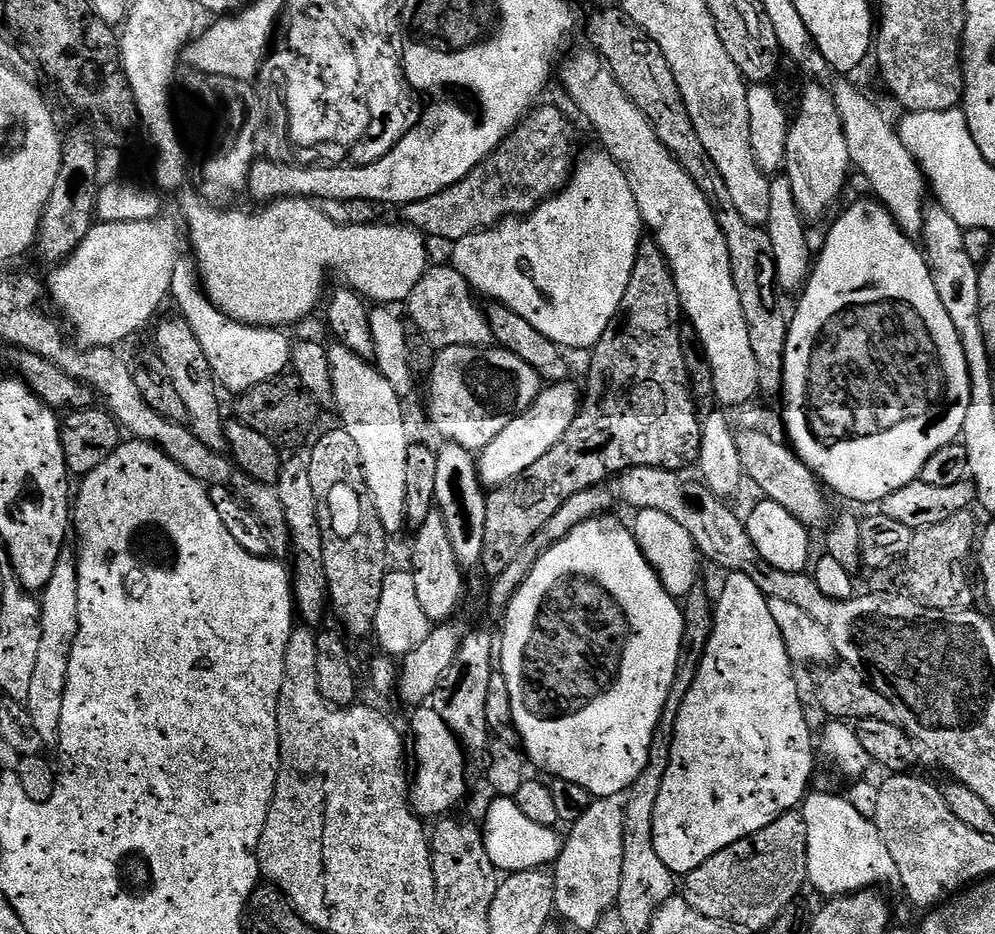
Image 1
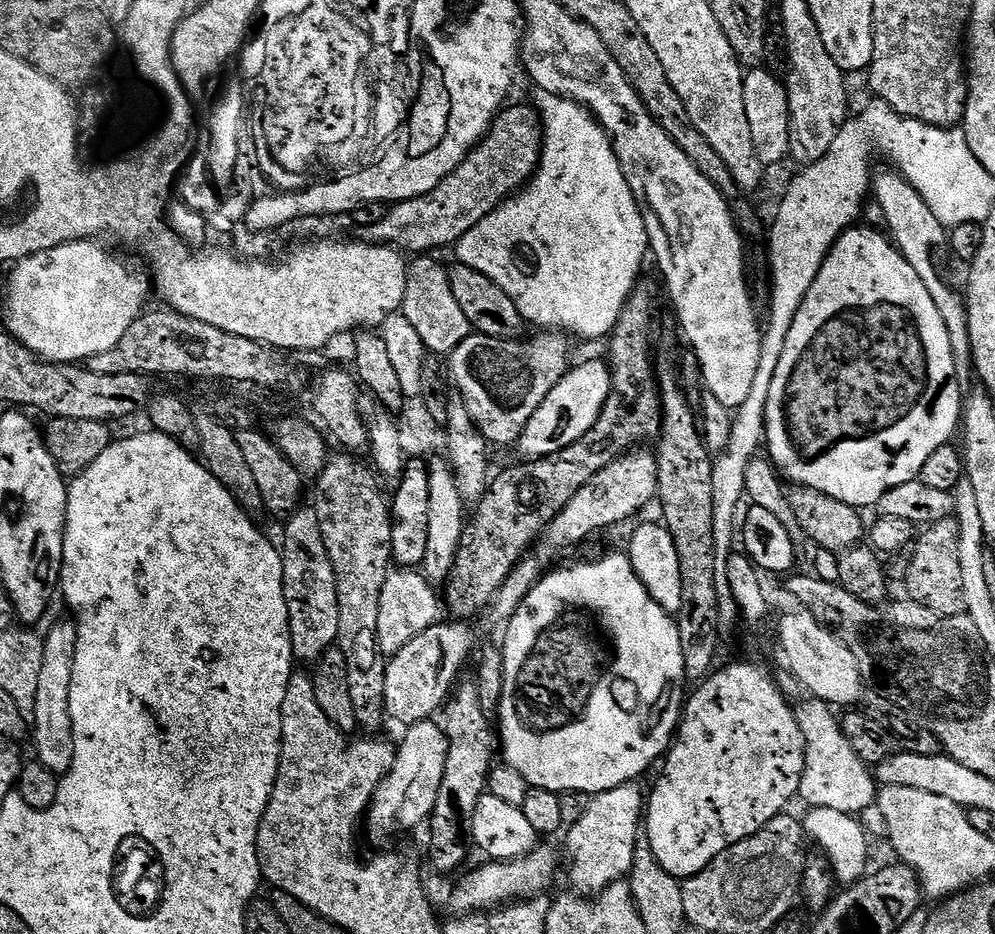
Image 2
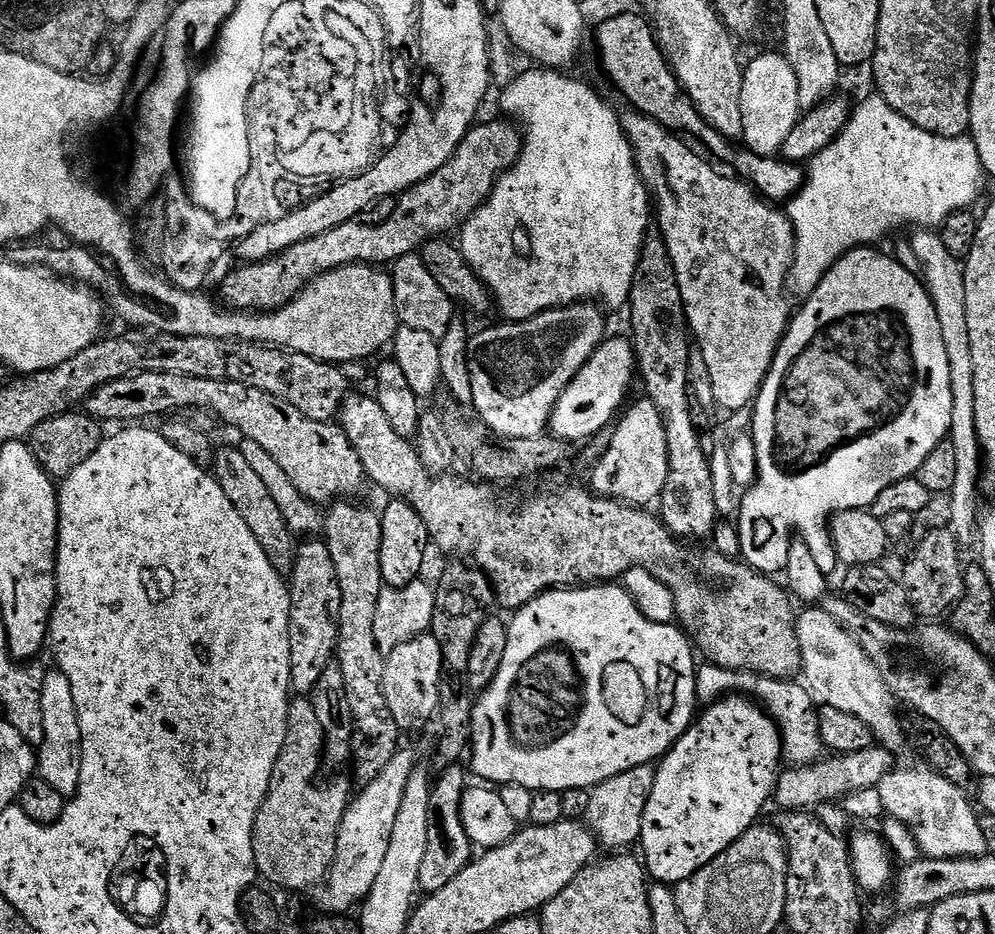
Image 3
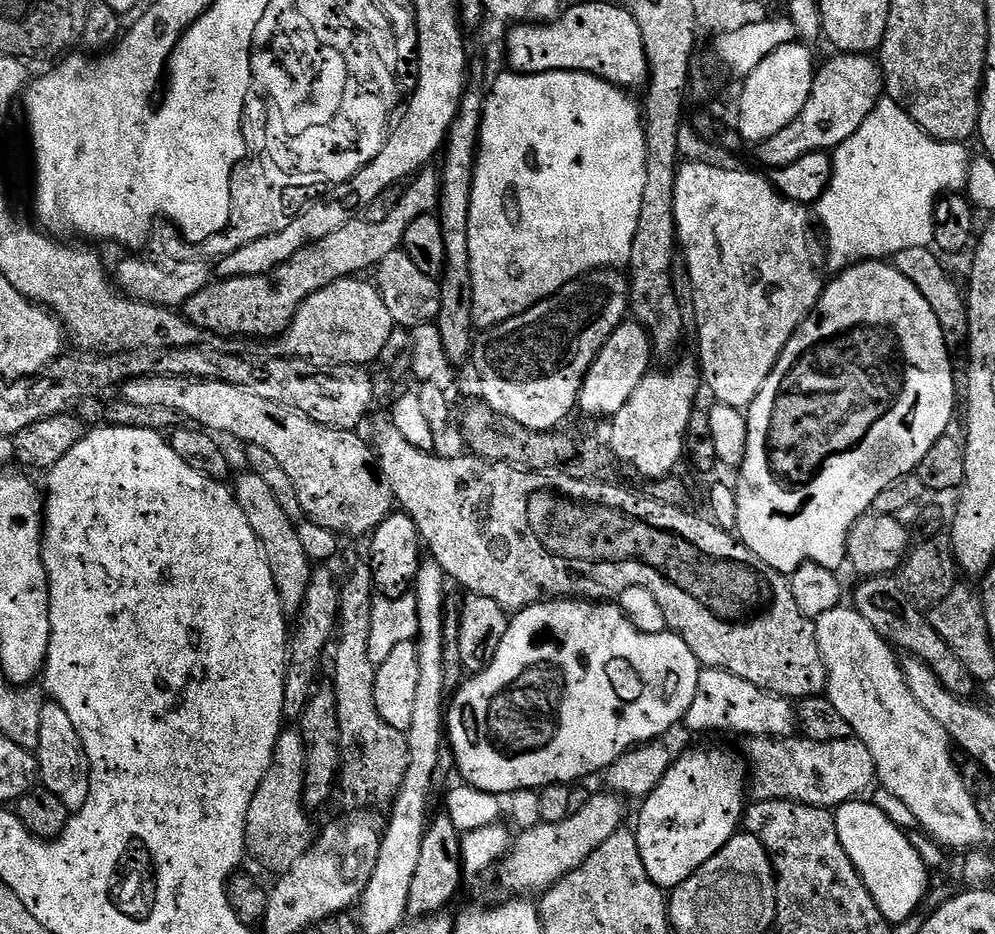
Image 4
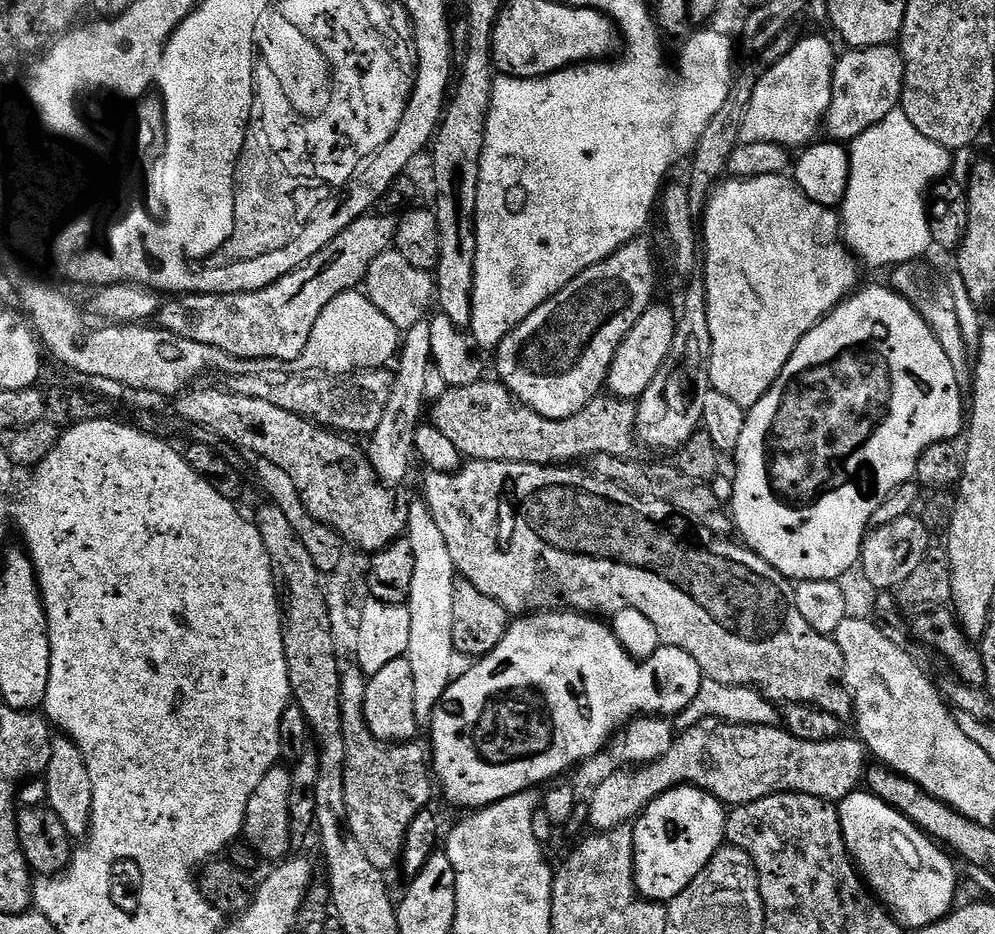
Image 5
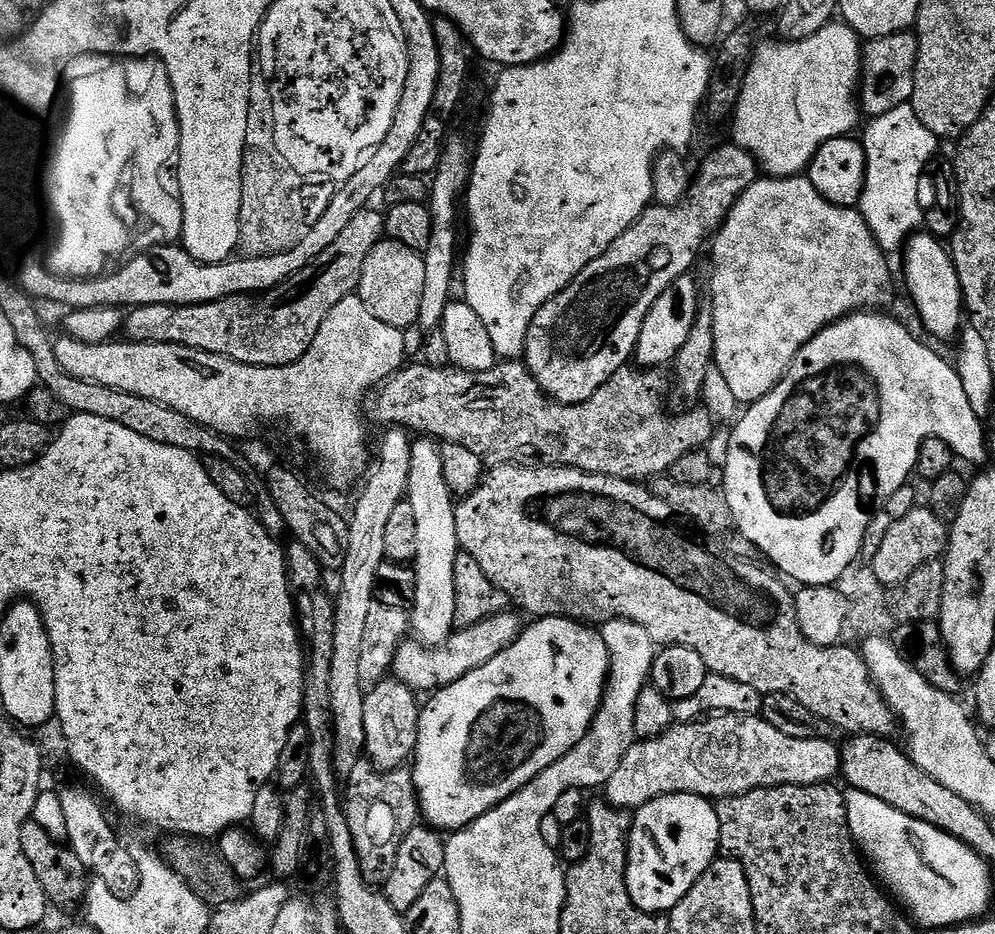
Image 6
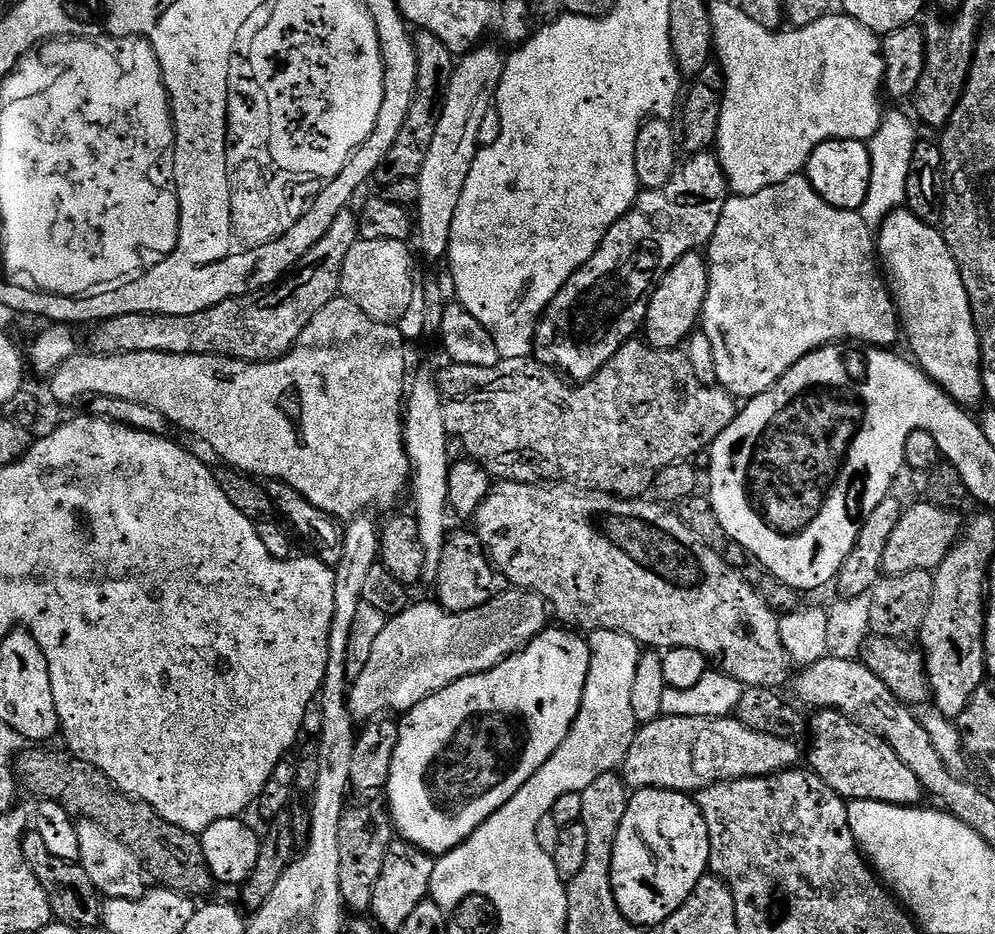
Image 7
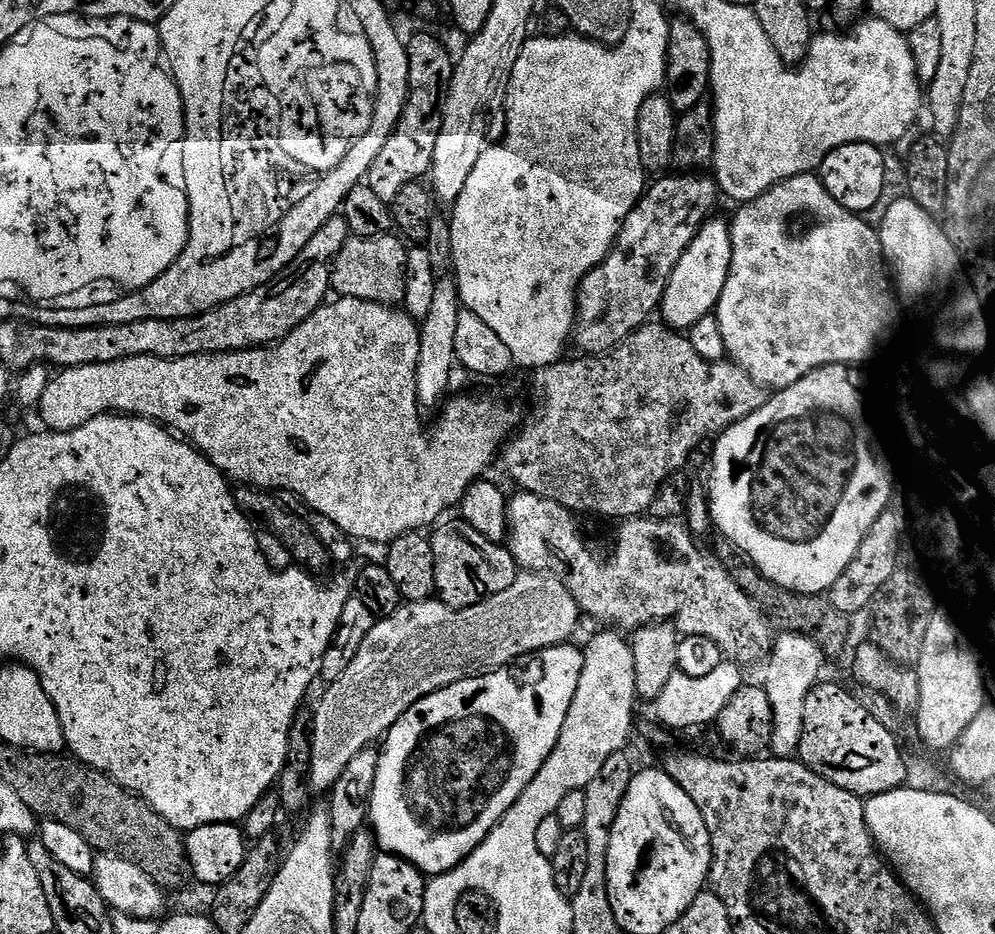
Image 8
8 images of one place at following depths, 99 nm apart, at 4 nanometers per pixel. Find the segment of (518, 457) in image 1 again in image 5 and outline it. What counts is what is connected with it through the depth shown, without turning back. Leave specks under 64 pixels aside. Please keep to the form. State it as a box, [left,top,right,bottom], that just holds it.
[606,302,677,401]

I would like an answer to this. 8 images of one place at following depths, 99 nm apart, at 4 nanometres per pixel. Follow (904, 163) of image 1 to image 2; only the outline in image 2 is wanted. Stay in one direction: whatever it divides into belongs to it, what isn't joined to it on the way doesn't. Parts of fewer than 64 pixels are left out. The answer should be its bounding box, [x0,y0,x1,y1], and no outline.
[871,170,974,382]

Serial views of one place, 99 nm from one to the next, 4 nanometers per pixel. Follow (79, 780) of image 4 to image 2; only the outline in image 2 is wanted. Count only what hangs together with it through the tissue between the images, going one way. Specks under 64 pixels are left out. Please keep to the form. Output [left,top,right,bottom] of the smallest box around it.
[30,623,76,774]

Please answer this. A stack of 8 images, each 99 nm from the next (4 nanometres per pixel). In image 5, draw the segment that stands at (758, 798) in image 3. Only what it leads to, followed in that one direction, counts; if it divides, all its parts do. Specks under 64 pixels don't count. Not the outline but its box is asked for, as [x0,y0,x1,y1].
[634,786,726,902]

